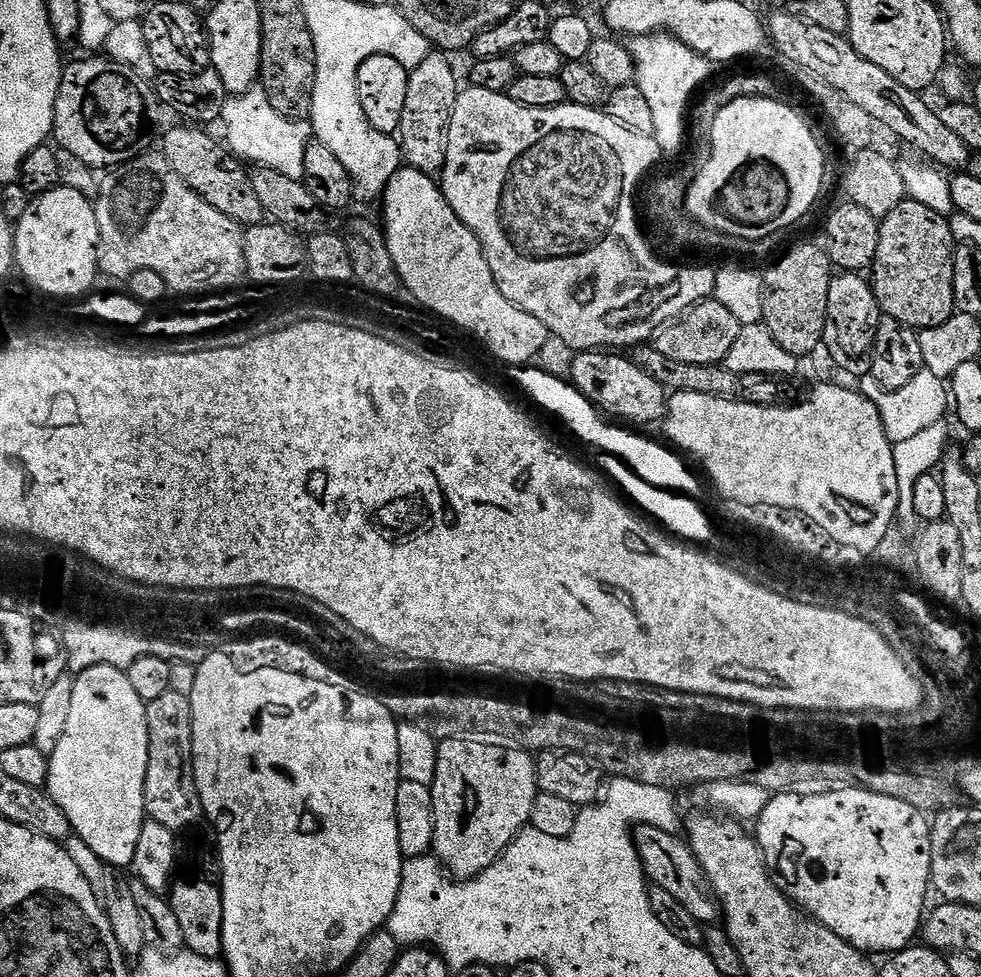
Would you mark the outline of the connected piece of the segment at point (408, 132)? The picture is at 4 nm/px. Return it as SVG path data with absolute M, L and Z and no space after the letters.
M429 51L428 57L408 74L406 106L402 110L398 141L403 152L403 163L419 172L436 174L444 167L448 149L448 123L458 95L456 72L447 59L451 60L443 51Z

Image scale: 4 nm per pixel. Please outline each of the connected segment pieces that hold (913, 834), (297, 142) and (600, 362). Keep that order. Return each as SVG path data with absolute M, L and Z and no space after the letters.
M861 788L834 790L813 796L799 796L796 792L781 792L769 799L766 810L762 810L760 819L755 821L754 835L760 846L760 852L764 856L764 864L772 874L772 881L782 889L784 895L797 908L803 908L813 920L834 930L834 934L838 934L838 938L842 938L848 944L853 944L858 951L865 954L900 952L915 941L912 939L918 936L922 928L922 921L926 916L924 899L927 898L928 892L930 893L932 882L932 825L925 813L908 805L907 802L898 802L898 798L886 798L886 794L874 794L870 790Z
M256 86L250 92L224 101L223 124L228 135L226 144L233 156L249 165L278 170L278 174L286 174L286 178L303 181L306 146L313 139L312 126L307 119L287 120L270 106L264 89Z
M580 350L573 356L576 357L572 360L570 383L605 417L616 422L623 422L628 426L636 426L632 424L652 424L655 420L656 423L663 421L668 411L669 393L661 384L654 382L654 378L650 378L650 374L646 374L646 370L638 367L627 355L613 354L608 350Z

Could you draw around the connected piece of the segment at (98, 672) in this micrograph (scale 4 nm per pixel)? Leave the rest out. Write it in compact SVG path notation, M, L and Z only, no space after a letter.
M98 665L87 669L73 679L72 685L74 686L74 694L70 698L70 715L66 718L66 730L62 730L62 738L58 738L58 746L50 754L46 791L70 822L73 833L79 836L82 842L86 842L89 853L95 859L97 856L102 863L109 864L112 867L109 869L120 870L116 868L125 868L125 870L128 870L131 869L134 862L134 849L138 846L138 834L142 834L142 826L146 819L144 787L146 786L146 762L150 750L148 731L146 730L146 702L142 698L138 698L134 686L130 686L127 671L115 669L114 666Z

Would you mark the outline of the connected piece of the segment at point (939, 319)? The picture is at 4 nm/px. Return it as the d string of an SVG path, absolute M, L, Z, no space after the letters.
M904 199L890 214L880 221L878 254L870 269L870 283L880 303L884 316L902 322L907 328L929 328L942 326L956 312L954 302L954 258L958 242L948 225L949 217L935 213L927 206L912 199Z

